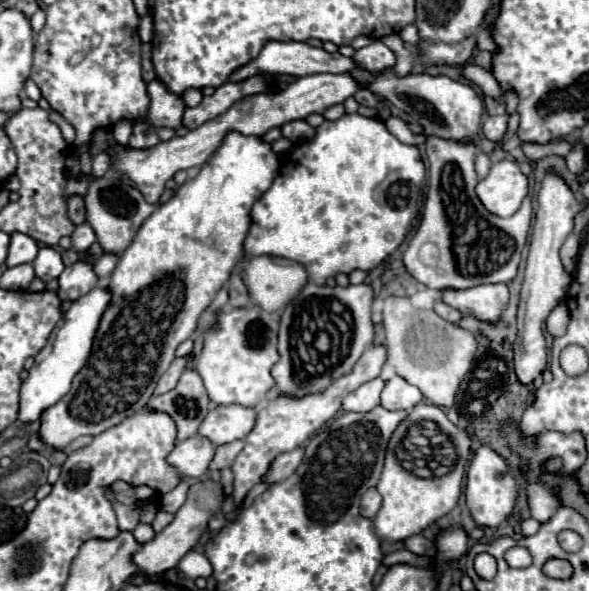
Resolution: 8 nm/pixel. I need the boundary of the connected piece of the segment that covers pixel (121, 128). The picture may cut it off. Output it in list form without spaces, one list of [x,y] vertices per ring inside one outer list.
[[[122,119],[122,121],[120,121],[120,123],[116,123],[116,125],[114,125],[114,129],[112,129],[114,139],[116,139],[118,143],[122,143],[122,145],[128,145],[128,137],[130,137],[130,133],[132,133],[132,127],[134,127],[134,123],[132,123],[132,121]]]

